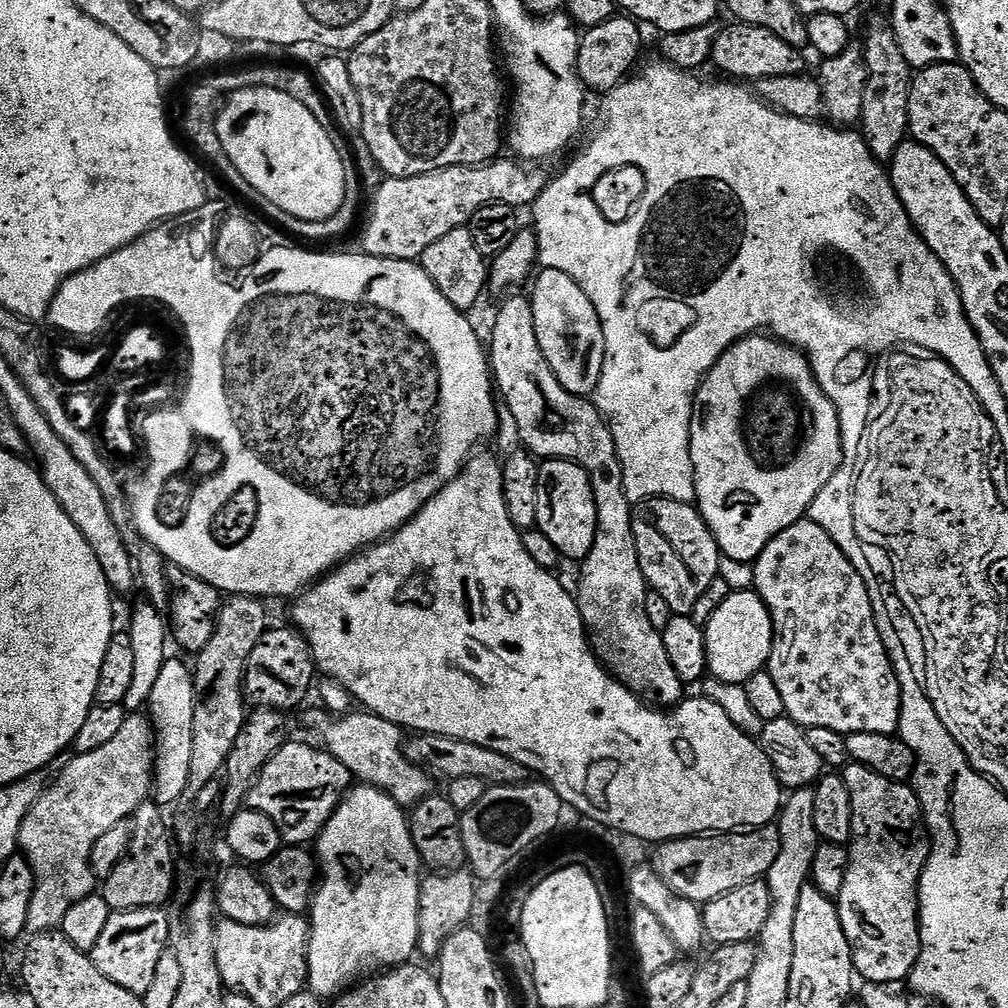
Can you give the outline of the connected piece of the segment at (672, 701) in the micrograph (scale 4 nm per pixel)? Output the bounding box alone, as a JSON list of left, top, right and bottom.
[486,294,686,710]

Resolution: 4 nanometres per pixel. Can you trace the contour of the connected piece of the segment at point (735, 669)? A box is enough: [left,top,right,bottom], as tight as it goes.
[703,590,772,685]

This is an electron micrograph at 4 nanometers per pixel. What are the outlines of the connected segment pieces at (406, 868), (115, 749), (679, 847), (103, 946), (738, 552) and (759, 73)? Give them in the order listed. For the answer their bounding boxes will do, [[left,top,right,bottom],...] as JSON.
[[307,786,422,998],[18,714,155,934],[654,826,780,906],[90,907,170,998],[690,334,842,564],[711,22,805,82]]

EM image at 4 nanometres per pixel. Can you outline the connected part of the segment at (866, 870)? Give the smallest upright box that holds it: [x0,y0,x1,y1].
[838,762,928,986]

